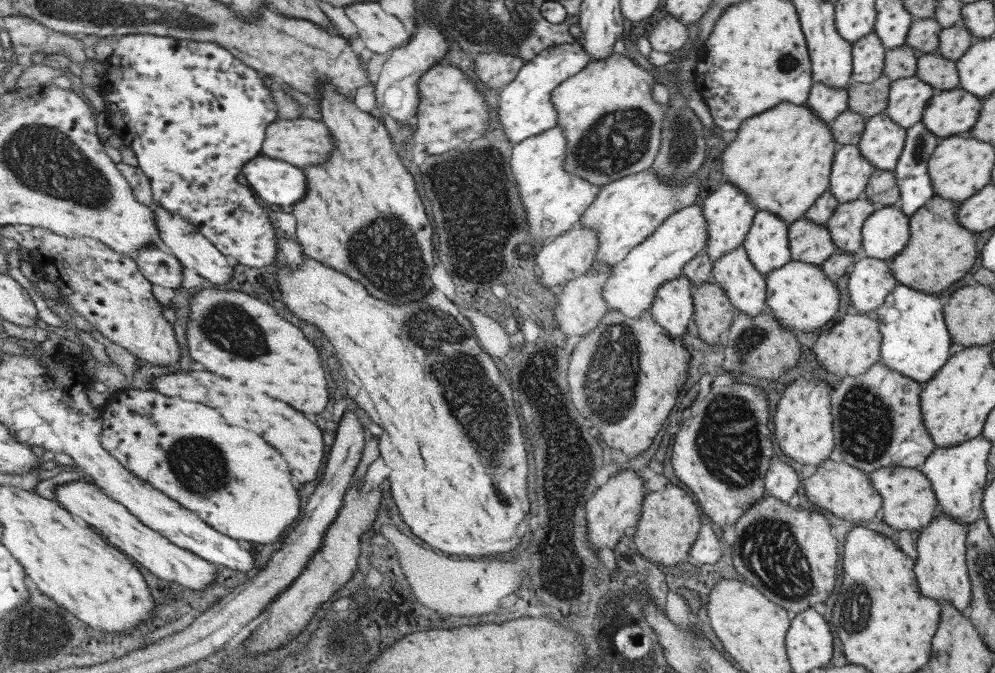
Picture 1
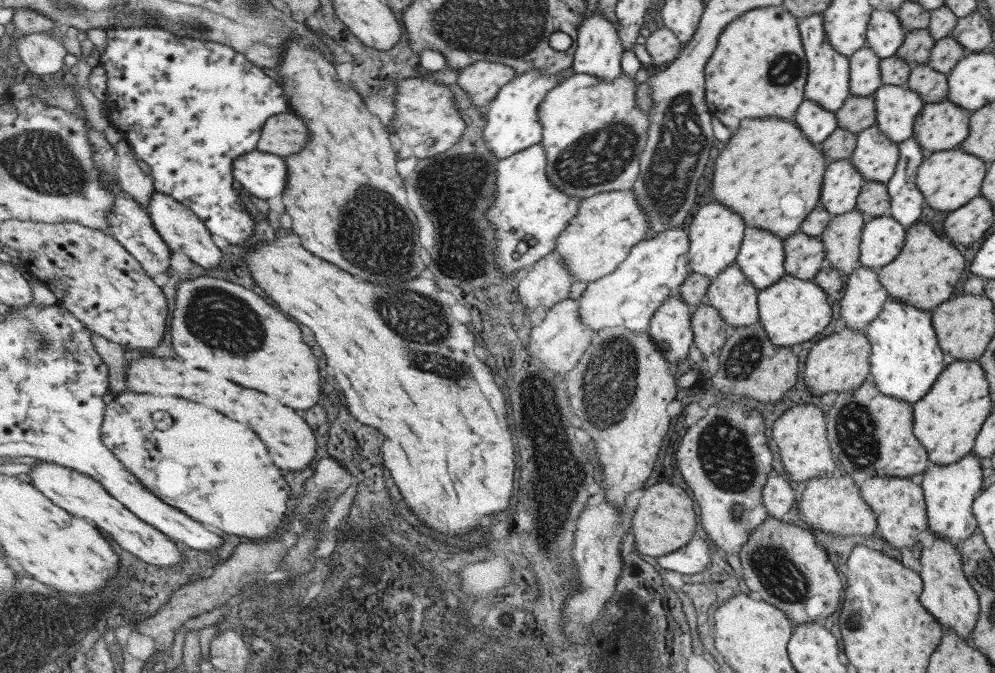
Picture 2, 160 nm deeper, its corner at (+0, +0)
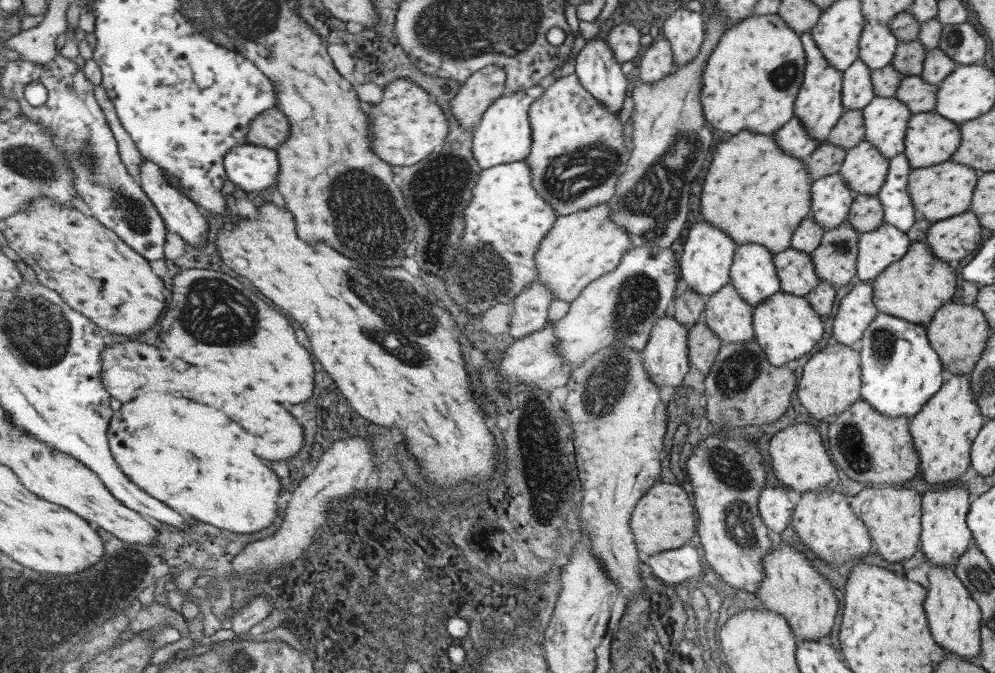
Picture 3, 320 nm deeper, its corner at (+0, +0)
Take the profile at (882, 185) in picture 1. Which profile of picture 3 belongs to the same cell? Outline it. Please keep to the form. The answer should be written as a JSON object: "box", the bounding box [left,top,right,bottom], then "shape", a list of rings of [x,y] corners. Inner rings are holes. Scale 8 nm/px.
{"box":[845,194,882,233],"shape":[[[854,194],[845,220],[852,230],[860,233],[879,228],[882,222],[882,208],[875,194]]]}

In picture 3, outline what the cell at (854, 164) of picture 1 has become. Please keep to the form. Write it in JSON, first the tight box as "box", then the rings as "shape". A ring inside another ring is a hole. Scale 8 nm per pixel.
{"box":[806,173,853,231],"shape":[[[831,173],[821,176],[811,182],[810,186],[810,211],[806,218],[813,218],[814,221],[823,228],[823,231],[831,230],[846,220],[847,211],[853,200],[853,192],[846,187],[839,173]]]}

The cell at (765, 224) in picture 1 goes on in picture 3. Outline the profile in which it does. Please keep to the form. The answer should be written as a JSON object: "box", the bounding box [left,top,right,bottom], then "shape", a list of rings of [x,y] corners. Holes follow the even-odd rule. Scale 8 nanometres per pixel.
{"box":[730,244,779,308],"shape":[[[739,244],[730,267],[730,284],[747,305],[755,308],[779,290],[772,253],[763,244]]]}

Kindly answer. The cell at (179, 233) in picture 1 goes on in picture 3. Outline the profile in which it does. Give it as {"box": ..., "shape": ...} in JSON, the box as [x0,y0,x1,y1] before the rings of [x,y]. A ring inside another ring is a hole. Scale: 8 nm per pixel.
{"box":[140,157,209,247],"shape":[[[144,157],[143,164],[141,164],[140,183],[144,191],[151,197],[155,206],[159,209],[168,230],[180,234],[191,246],[197,247],[199,244],[203,244],[207,240],[205,234],[209,232],[209,224],[207,224],[205,212],[187,194],[179,192],[177,188],[173,188],[169,184],[169,180],[165,176],[166,172],[161,166],[147,159],[147,157]]]}

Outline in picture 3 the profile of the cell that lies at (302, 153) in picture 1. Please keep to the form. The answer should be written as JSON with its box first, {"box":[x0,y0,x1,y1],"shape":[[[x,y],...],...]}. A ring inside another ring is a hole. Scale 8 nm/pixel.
{"box":[249,106,290,150],"shape":[[[277,106],[259,115],[250,126],[249,142],[277,150],[290,138],[290,120]]]}

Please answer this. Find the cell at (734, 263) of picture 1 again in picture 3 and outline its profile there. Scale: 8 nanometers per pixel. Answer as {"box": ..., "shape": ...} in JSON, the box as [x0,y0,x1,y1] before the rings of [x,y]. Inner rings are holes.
{"box":[703,283,754,343],"shape":[[[727,283],[725,287],[714,292],[704,300],[703,323],[709,325],[722,343],[745,342],[754,336],[753,310],[747,302],[738,295],[734,285]]]}

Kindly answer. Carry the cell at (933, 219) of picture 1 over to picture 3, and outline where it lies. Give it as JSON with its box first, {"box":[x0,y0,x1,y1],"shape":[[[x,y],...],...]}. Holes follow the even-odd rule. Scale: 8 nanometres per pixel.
{"box":[871,241,955,324],"shape":[[[926,241],[910,243],[907,252],[899,260],[886,266],[871,280],[875,309],[913,324],[926,324],[933,313],[955,294],[953,266],[933,256]]]}

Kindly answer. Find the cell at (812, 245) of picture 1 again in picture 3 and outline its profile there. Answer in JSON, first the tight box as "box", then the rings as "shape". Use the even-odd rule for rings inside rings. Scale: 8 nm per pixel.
{"box":[772,246,819,297],"shape":[[[789,246],[772,255],[772,261],[781,292],[804,297],[819,283],[807,252],[799,252]]]}

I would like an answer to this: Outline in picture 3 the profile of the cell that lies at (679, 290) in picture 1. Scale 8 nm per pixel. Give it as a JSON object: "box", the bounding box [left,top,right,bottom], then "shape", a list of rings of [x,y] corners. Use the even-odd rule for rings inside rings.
{"box":[642,314,690,390],"shape":[[[667,314],[653,327],[650,342],[642,351],[642,358],[654,383],[666,390],[681,387],[685,376],[689,374],[690,328],[673,314]]]}

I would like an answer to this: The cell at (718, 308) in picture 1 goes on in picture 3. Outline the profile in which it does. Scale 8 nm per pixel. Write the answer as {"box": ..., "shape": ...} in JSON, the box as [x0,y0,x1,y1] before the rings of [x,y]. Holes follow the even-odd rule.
{"box":[690,320,722,375],"shape":[[[703,320],[690,328],[690,357],[691,366],[706,375],[721,350],[722,342],[717,333]]]}

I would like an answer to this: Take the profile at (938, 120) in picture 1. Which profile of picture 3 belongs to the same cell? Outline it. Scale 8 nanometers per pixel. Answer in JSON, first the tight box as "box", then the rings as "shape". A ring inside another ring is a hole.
{"box":[904,111,960,169],"shape":[[[933,111],[910,116],[904,134],[904,149],[911,169],[926,168],[950,159],[960,141],[959,125]]]}

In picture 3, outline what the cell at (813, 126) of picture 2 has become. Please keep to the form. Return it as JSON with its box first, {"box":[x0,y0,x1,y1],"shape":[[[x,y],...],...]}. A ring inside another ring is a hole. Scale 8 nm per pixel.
{"box":[771,117,821,161],"shape":[[[795,117],[788,120],[771,135],[782,152],[802,161],[821,144],[818,140],[808,136],[804,126]]]}

